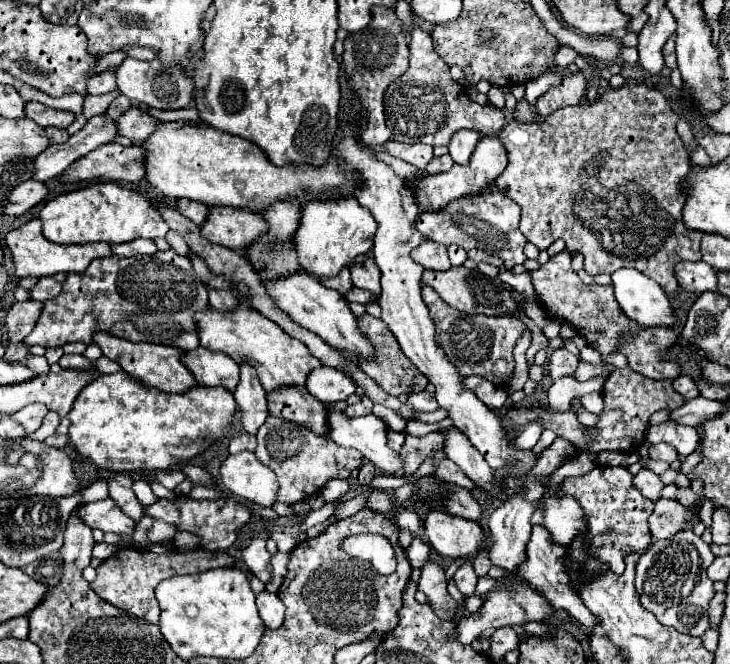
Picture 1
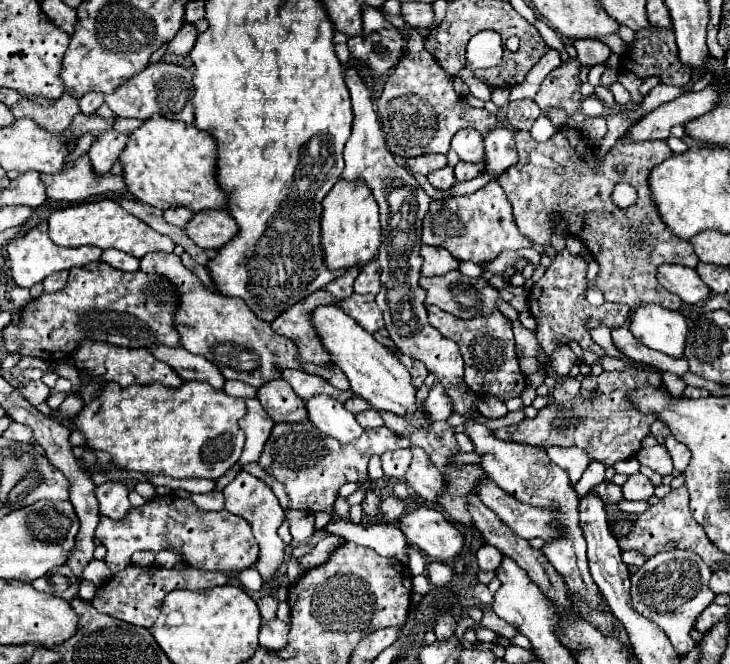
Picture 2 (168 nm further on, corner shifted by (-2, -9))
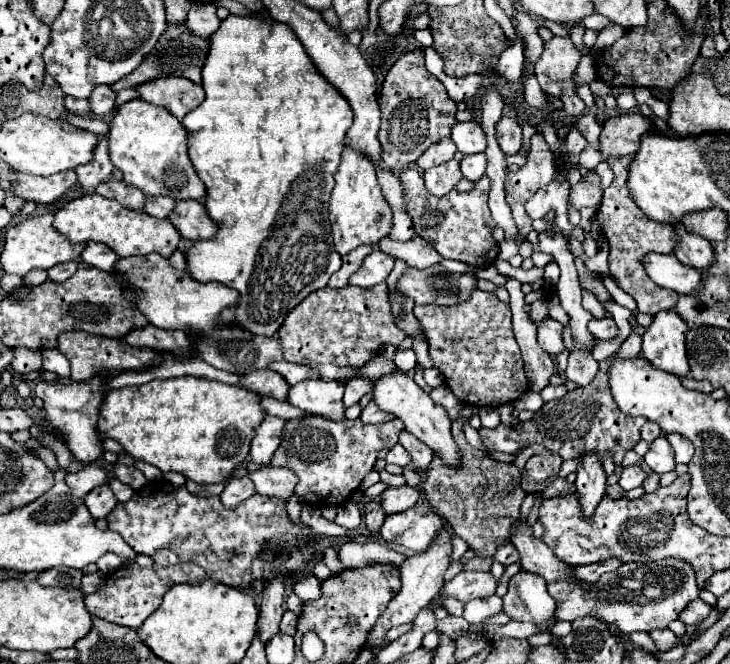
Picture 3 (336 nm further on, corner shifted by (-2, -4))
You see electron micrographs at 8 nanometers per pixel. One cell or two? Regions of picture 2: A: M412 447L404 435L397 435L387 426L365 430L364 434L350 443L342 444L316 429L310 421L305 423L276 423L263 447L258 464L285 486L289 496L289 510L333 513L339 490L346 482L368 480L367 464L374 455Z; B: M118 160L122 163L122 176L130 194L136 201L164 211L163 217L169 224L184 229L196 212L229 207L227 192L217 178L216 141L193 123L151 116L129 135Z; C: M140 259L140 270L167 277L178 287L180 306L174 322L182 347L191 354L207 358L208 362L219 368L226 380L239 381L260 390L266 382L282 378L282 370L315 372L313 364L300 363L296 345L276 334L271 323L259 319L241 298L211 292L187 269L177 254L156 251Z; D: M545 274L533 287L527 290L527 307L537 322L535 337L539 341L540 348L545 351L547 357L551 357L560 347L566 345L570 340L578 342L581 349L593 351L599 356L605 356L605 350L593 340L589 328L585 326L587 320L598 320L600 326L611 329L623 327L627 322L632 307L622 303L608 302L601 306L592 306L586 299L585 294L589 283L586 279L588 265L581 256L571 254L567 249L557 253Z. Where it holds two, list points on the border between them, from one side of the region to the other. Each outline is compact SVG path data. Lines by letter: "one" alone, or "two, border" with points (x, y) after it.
A: one
B: two, border (164, 211), (169, 207), (183, 205), (193, 213)
C: one
D: one

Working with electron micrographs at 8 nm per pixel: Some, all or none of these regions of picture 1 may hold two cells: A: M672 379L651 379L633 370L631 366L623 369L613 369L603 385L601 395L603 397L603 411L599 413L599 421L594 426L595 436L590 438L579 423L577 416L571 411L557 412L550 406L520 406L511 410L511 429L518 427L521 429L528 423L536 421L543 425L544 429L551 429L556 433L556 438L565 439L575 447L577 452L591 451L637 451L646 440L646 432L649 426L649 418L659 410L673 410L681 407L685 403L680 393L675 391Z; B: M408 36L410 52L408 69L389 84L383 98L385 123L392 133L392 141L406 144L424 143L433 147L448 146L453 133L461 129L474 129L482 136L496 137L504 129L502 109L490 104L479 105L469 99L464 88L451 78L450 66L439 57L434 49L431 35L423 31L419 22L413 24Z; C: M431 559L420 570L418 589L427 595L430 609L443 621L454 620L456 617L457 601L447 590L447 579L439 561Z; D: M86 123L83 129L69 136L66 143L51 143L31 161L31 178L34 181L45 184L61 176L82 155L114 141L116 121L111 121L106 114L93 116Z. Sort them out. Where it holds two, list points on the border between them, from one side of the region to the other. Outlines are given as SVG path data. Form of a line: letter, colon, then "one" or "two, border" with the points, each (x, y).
A: one
B: one
C: one
D: one

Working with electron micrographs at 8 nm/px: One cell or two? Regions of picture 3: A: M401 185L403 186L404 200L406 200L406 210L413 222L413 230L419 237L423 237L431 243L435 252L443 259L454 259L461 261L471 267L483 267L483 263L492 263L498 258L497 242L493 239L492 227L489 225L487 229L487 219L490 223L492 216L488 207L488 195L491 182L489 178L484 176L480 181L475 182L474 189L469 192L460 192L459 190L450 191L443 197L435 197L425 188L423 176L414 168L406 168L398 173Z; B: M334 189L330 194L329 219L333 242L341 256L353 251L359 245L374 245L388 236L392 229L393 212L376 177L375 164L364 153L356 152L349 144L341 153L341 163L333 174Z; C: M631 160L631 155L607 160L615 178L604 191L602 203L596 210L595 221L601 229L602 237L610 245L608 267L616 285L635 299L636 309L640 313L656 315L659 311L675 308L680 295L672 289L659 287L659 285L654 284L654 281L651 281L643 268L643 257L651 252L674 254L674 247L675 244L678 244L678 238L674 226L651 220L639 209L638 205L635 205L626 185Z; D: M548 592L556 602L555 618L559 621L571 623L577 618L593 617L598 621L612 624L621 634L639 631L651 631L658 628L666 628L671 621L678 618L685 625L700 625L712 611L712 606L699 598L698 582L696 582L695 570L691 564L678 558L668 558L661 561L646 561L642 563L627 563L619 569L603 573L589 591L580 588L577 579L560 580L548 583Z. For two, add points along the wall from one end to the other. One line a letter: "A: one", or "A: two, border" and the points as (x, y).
A: one
B: one
C: one
D: two, border (698, 598), (690, 601), (679, 613), (678, 618)

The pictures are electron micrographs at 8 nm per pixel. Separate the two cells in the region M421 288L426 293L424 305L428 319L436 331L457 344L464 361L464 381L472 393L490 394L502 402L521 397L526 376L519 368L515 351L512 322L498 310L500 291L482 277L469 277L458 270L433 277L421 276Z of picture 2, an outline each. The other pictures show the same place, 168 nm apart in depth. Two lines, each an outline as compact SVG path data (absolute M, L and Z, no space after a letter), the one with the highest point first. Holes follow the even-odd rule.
M452 270L448 274L433 277L421 276L419 280L421 288L426 293L424 305L438 306L441 310L462 318L462 320L470 320L480 316L490 316L498 309L497 300L500 299L500 291L491 285L482 277L469 277L461 274L458 270Z
M435 305L428 306L427 312L431 326L459 347L464 361L464 381L472 393L490 394L504 403L509 399L521 397L521 392L526 387L526 376L519 368L512 322L500 310L497 309L490 316L470 320L457 318Z

